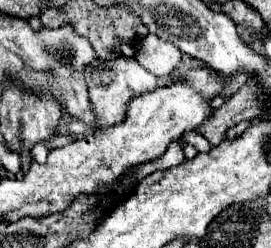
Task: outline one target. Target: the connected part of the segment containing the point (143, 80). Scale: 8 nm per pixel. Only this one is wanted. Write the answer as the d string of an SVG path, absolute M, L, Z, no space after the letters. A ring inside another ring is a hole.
M116 58L116 60L92 60L86 68L86 84L88 84L88 96L90 96L90 106L92 112L98 116L98 124L100 126L112 126L118 124L120 120L124 120L124 112L126 112L126 104L132 100L132 96L138 96L142 92L150 92L158 86L168 86L172 82L178 80L176 74L168 74L168 76L154 76L150 72L146 72L136 58Z

